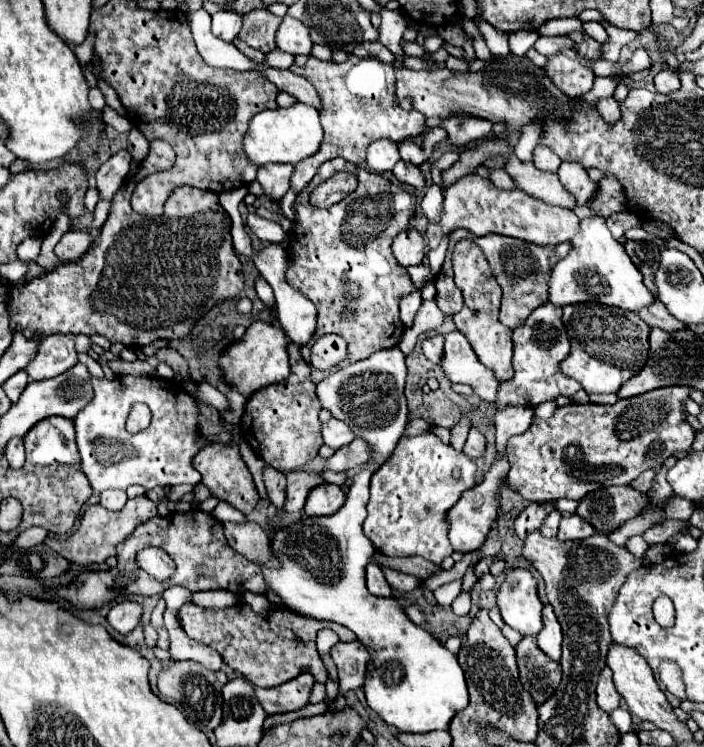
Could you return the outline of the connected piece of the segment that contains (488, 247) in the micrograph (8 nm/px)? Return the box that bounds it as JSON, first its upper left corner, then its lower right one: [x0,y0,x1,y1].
[478,234,558,328]

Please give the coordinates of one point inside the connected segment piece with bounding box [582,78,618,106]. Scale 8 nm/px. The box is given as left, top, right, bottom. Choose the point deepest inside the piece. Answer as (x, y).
(602, 86)

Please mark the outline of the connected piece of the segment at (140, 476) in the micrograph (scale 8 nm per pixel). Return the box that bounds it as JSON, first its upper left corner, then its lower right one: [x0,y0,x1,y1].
[74,376,204,492]

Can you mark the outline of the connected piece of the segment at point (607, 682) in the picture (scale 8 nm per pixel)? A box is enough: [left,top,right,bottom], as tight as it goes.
[596,668,620,712]

